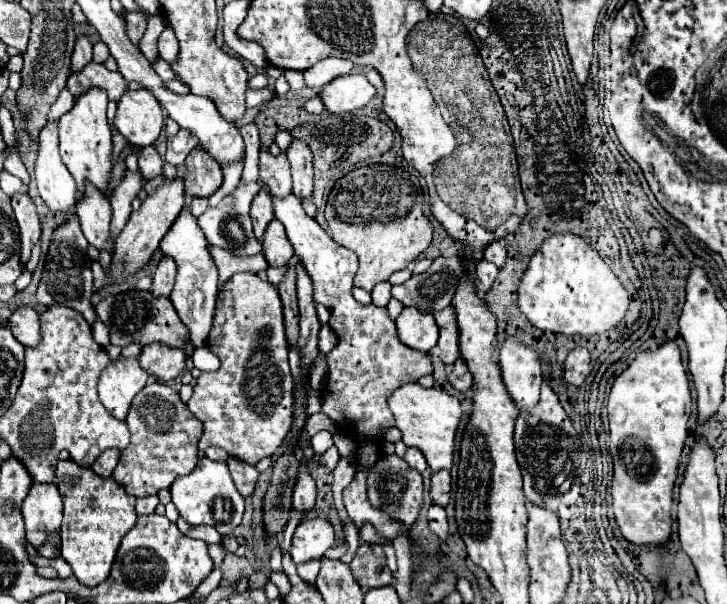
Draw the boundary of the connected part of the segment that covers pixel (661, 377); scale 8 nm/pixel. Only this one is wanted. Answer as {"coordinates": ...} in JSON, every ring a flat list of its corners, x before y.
{"coordinates":[[675,340,661,344,657,350,645,350,623,370,611,388,609,400,609,452,613,456,613,514,623,536,633,544,663,544,671,534,671,506,677,468,687,438,687,418,691,414,689,378]]}

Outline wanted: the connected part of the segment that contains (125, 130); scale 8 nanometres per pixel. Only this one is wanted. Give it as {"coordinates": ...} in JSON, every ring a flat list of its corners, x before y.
{"coordinates":[[145,88,127,90,115,114,115,126,135,146,151,146,163,126,163,110]]}

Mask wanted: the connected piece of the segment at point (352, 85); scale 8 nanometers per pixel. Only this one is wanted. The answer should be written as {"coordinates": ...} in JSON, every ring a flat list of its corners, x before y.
{"coordinates":[[363,74,339,76,331,80,321,92,325,108,333,114,345,114,363,108,371,102,373,96,375,96,375,88,369,84,369,80]]}

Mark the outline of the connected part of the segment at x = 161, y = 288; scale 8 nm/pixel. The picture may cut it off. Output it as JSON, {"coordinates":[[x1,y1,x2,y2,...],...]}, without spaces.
{"coordinates":[[163,256,161,262,157,264,151,292,153,292,155,296,169,296,169,294,171,294,171,288,173,288,173,284,175,284,175,274,177,274,175,260,173,260,171,256]]}

